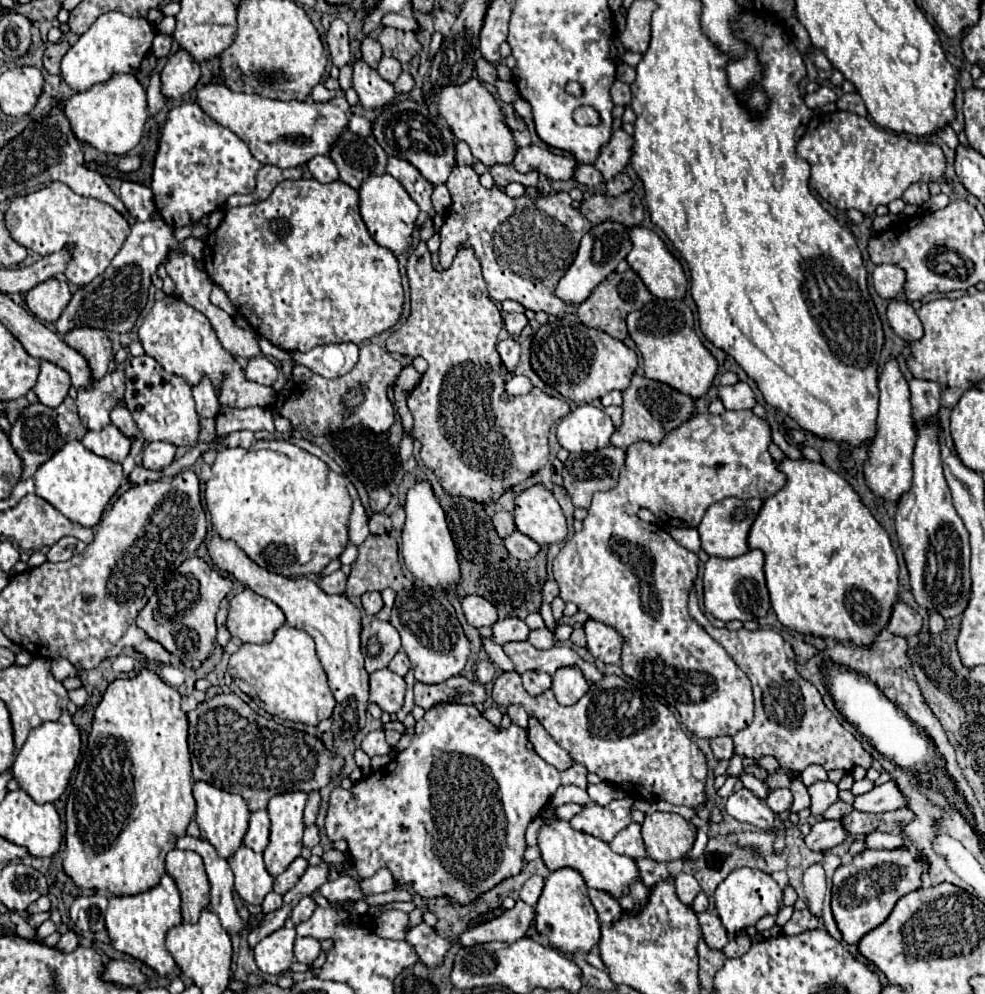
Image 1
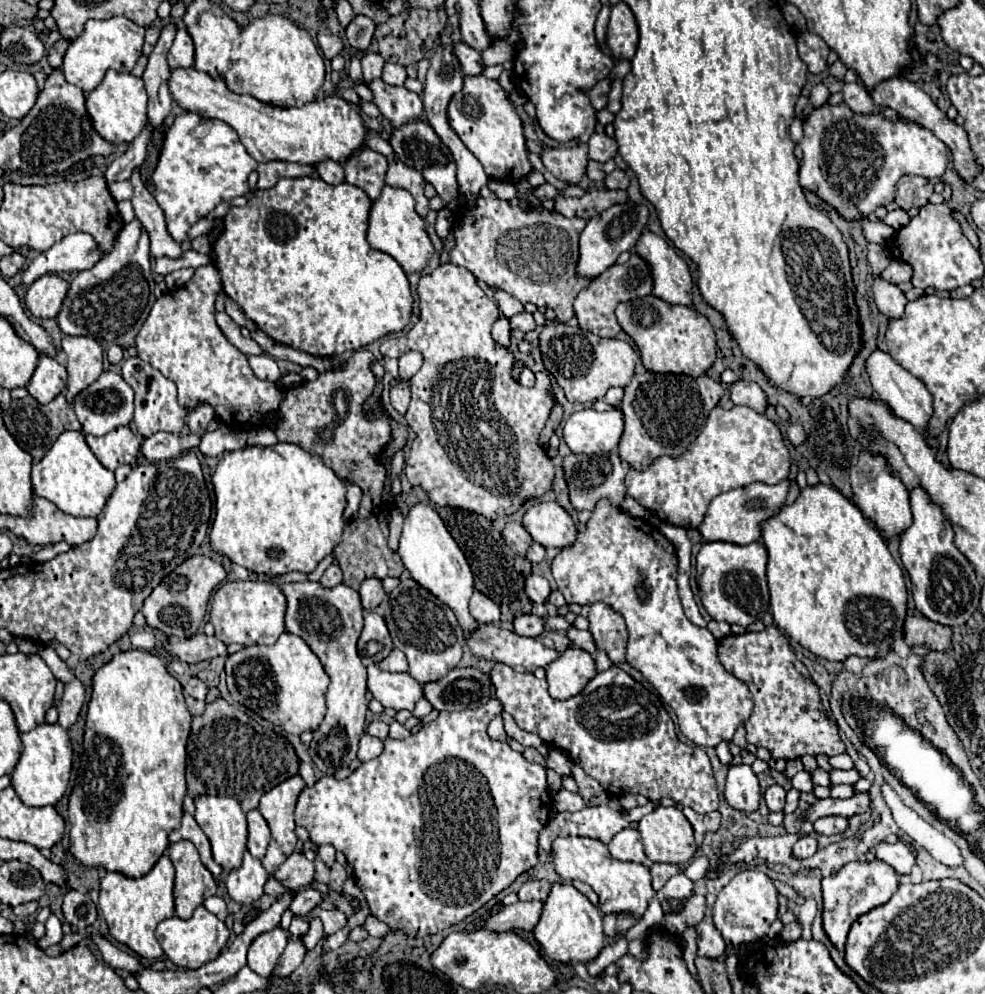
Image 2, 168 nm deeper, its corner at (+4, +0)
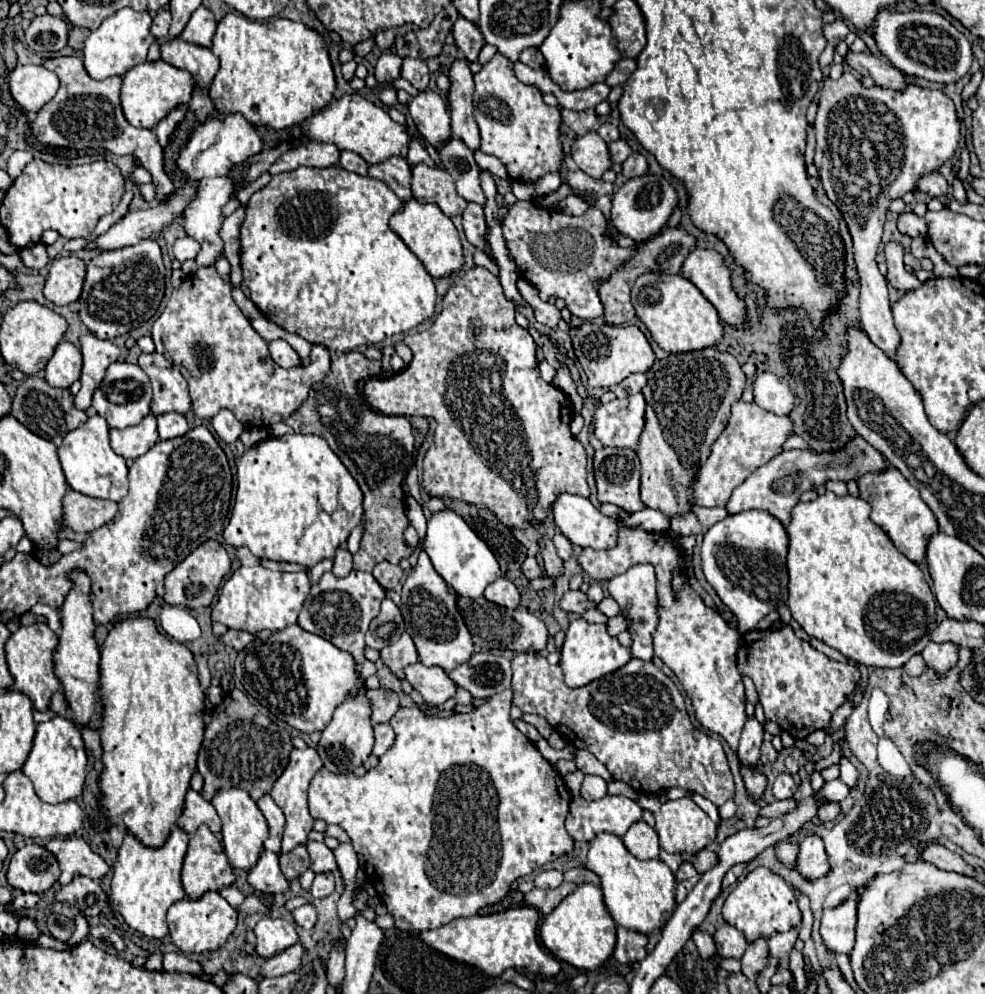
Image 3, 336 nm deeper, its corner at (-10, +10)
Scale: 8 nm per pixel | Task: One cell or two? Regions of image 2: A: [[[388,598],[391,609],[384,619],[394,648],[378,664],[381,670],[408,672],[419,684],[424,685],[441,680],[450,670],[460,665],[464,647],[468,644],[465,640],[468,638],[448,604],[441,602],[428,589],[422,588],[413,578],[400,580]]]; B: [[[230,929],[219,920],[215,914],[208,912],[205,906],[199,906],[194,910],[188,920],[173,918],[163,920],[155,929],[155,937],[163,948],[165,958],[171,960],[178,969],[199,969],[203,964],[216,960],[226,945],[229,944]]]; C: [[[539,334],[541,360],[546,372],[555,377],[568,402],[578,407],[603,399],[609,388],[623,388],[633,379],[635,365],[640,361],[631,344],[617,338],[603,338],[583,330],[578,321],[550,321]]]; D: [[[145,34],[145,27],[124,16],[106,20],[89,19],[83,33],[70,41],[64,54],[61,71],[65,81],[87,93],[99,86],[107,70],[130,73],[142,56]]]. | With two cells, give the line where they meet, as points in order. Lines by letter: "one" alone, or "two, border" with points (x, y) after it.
A: two, border (394, 647), (404, 654), (407, 660), (408, 671)
B: one
C: one
D: one

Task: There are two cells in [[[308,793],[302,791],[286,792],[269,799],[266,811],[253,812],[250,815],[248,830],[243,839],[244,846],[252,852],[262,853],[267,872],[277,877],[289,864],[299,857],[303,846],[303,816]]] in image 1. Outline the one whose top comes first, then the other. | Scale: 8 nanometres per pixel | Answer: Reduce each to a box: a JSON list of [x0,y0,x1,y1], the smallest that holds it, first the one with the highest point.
[[262,791,308,877],[243,811,270,853]]

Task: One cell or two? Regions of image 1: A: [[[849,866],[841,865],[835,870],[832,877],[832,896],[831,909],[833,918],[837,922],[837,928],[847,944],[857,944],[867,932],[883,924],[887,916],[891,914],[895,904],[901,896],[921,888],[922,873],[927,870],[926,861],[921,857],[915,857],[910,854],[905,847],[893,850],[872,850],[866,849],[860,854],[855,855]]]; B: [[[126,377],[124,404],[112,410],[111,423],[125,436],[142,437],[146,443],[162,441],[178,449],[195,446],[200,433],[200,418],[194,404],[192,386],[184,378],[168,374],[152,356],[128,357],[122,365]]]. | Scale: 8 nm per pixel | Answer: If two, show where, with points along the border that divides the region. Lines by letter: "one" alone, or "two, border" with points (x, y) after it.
A: one
B: two, border (125, 404), (133, 420), (142, 436)

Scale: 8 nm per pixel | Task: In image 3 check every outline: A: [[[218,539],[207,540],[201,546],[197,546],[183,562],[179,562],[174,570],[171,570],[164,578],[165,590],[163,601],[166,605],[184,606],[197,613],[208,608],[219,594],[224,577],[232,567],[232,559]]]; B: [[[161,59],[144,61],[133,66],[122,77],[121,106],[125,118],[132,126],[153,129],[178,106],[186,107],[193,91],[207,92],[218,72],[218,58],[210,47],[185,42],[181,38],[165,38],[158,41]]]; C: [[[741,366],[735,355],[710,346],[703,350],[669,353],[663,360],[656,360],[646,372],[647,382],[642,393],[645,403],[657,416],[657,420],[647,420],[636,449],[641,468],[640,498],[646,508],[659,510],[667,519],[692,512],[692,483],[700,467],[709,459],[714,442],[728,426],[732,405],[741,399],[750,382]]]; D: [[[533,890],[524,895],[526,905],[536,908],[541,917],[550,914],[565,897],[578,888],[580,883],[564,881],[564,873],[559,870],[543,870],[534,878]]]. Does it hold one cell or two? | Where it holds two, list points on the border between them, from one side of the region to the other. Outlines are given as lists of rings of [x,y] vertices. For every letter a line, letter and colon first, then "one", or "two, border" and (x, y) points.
A: one
B: two, border (160, 59), (186, 69), (192, 75), (196, 89)
C: one
D: two, border (564, 881), (551, 888), (535, 887)

